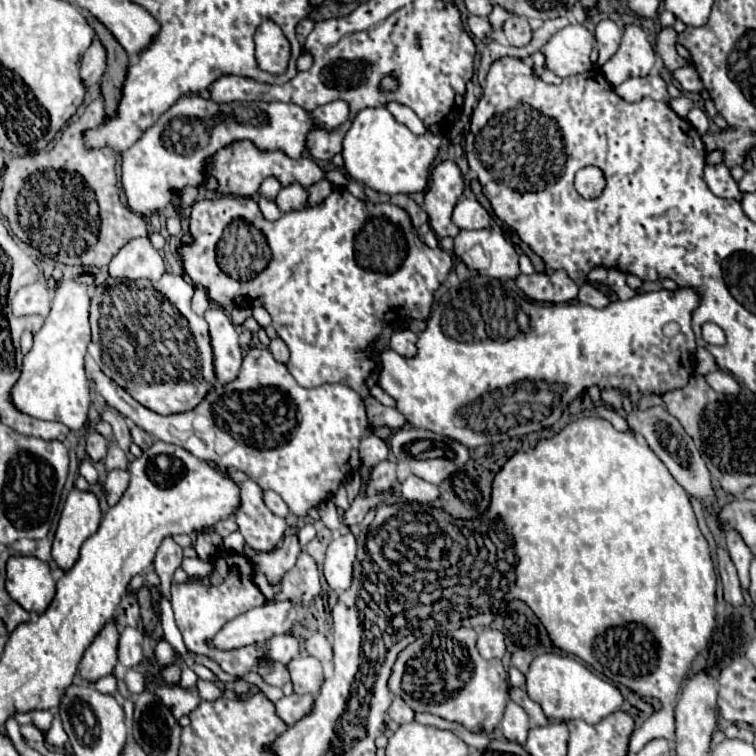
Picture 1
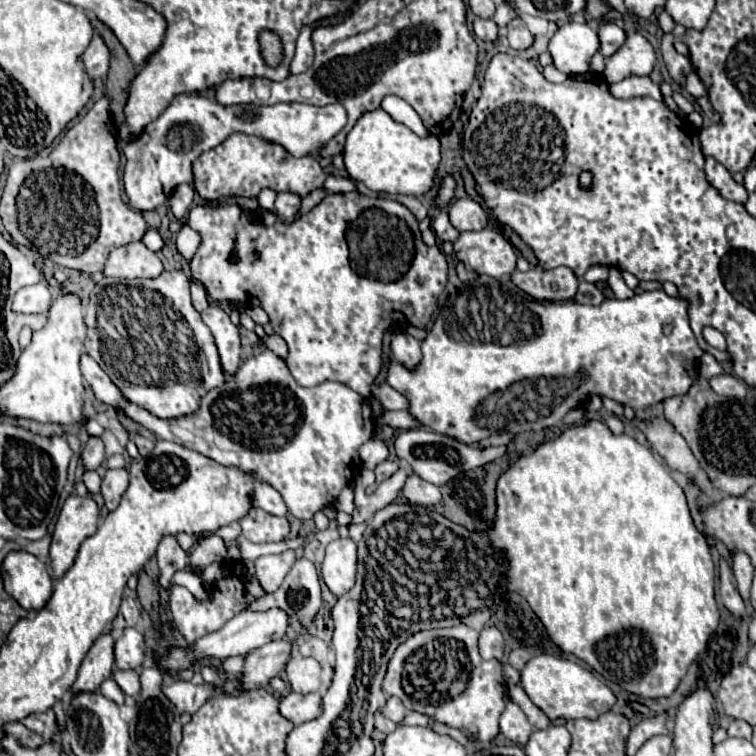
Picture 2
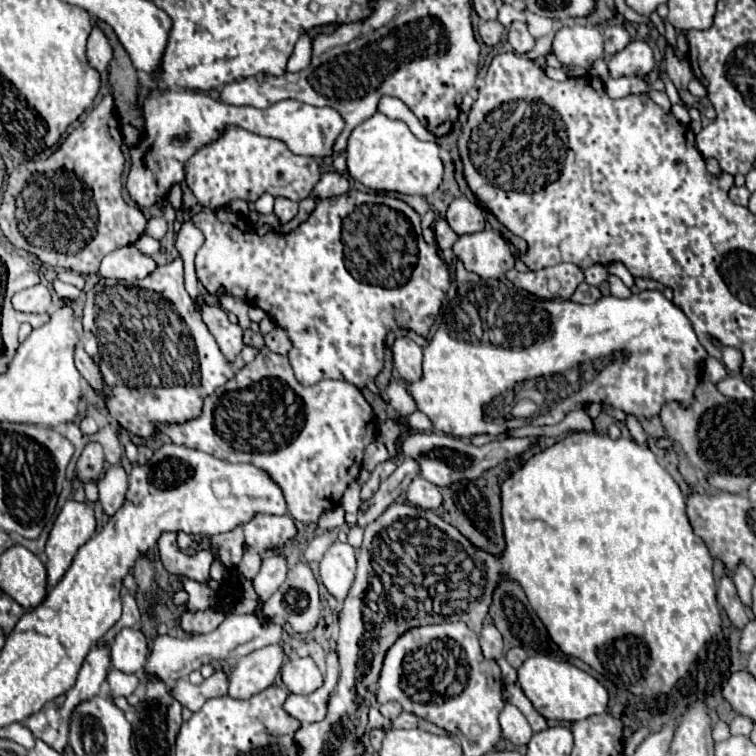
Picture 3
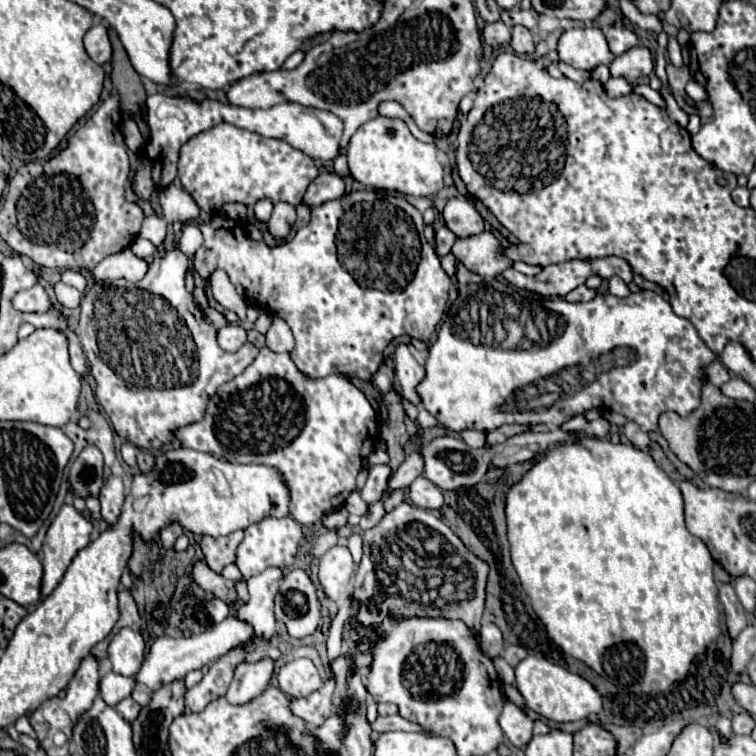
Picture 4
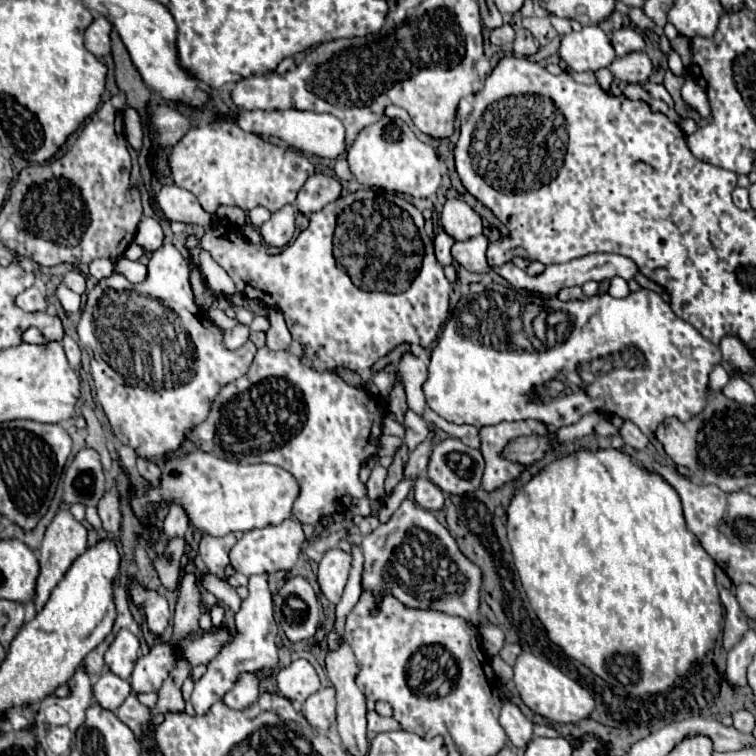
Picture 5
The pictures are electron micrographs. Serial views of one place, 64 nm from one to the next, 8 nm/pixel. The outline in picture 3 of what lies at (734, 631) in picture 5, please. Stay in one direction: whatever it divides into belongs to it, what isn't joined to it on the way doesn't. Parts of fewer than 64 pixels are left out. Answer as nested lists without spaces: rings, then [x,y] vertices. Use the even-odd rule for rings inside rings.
[[[730,574],[722,576],[718,592],[716,592],[716,598],[718,598],[718,604],[726,610],[726,614],[730,616],[730,620],[732,620],[732,624],[736,628],[744,628],[748,624],[748,616],[744,612],[744,604],[738,598],[738,592],[736,592],[736,586],[734,586]]]

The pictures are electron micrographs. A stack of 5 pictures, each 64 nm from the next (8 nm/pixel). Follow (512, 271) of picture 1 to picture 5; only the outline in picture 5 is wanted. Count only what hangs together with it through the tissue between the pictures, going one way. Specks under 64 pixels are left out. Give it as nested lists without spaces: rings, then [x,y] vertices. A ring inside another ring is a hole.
[[[480,234],[476,238],[470,238],[470,240],[464,240],[464,242],[456,242],[452,246],[452,256],[466,270],[488,274],[488,272],[492,272],[492,266],[486,260],[488,244],[490,244],[490,240],[484,234]]]

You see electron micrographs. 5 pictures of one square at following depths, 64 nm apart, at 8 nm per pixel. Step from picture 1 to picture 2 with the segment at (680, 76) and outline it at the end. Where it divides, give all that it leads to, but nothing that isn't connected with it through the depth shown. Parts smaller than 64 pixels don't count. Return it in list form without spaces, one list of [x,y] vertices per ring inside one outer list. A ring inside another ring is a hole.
[[[690,72],[690,74],[686,76],[686,86],[684,86],[684,90],[690,92],[692,96],[696,96],[696,98],[700,98],[700,96],[706,94],[706,88],[704,88],[704,84],[700,82],[700,78],[698,78],[696,72]]]

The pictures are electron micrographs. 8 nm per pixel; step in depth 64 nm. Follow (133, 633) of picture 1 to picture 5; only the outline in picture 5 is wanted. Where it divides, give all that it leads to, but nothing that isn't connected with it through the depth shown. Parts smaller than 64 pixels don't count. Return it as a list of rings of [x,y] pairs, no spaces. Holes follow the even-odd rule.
[[[120,630],[106,652],[106,666],[120,678],[130,678],[140,652],[140,640],[130,630]]]

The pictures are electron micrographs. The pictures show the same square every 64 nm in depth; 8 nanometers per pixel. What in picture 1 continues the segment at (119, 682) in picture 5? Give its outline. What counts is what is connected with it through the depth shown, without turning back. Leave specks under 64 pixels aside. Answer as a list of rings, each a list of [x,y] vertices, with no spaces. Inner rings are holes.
[[[136,668],[128,670],[128,674],[124,676],[124,680],[128,682],[128,690],[130,690],[132,694],[140,694],[140,692],[144,692],[144,688],[148,686],[148,684],[146,684],[144,674],[142,674],[142,672],[138,672]]]

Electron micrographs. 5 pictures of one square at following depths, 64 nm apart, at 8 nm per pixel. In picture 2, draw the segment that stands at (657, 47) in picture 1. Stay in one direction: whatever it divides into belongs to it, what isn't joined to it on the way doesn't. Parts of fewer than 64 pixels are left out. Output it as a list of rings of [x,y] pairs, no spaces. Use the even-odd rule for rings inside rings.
[[[670,32],[664,34],[660,50],[662,50],[662,58],[664,58],[664,62],[666,62],[666,68],[668,68],[670,76],[672,76],[678,84],[682,84],[684,78],[686,78],[686,74],[692,70],[692,64],[690,64],[690,60],[688,60],[686,56],[682,56],[682,54],[678,54],[678,52],[674,50],[674,36],[672,36]]]

